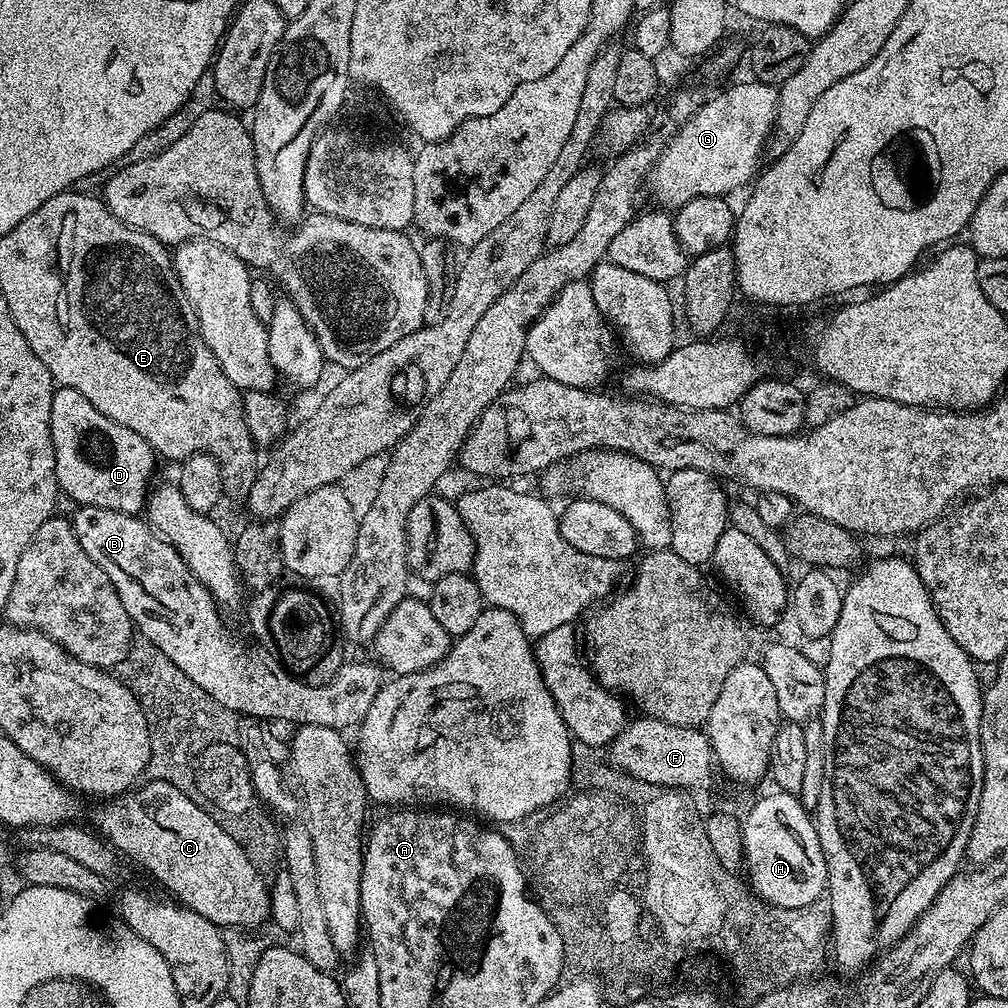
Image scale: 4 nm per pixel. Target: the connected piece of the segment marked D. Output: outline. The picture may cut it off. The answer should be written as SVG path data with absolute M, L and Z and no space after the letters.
M63 386L53 391L48 425L54 442L56 483L60 485L61 493L73 500L73 505L102 506L106 510L133 514L145 511L146 497L153 483L152 471L156 468L158 454L144 438L134 434L134 430L126 430L126 426L118 426L118 422L106 418L106 414L94 410L94 406L90 406L90 402L86 402L86 398L78 394L78 390Z

